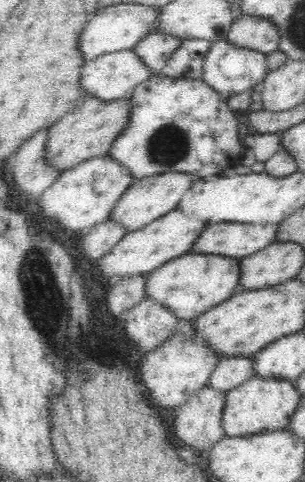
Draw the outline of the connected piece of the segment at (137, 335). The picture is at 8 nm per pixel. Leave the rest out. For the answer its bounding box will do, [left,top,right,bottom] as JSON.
[124,297,178,353]

